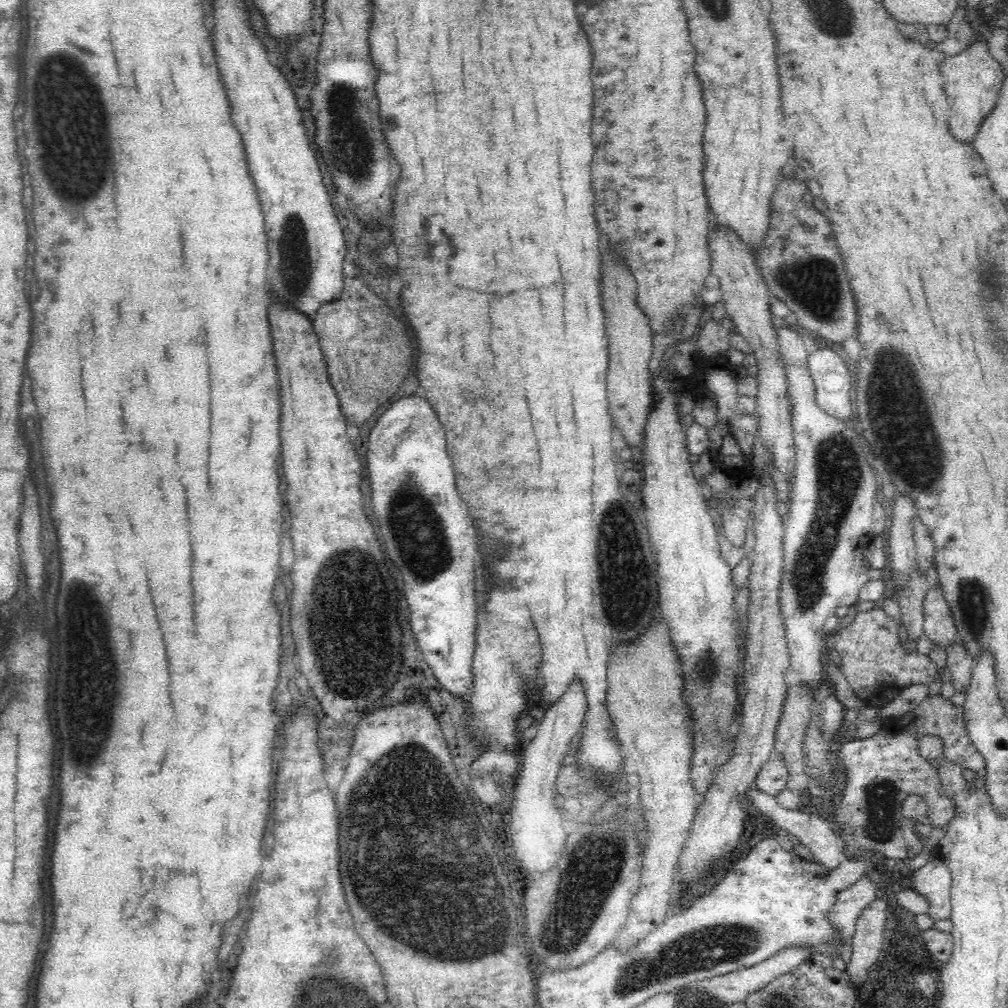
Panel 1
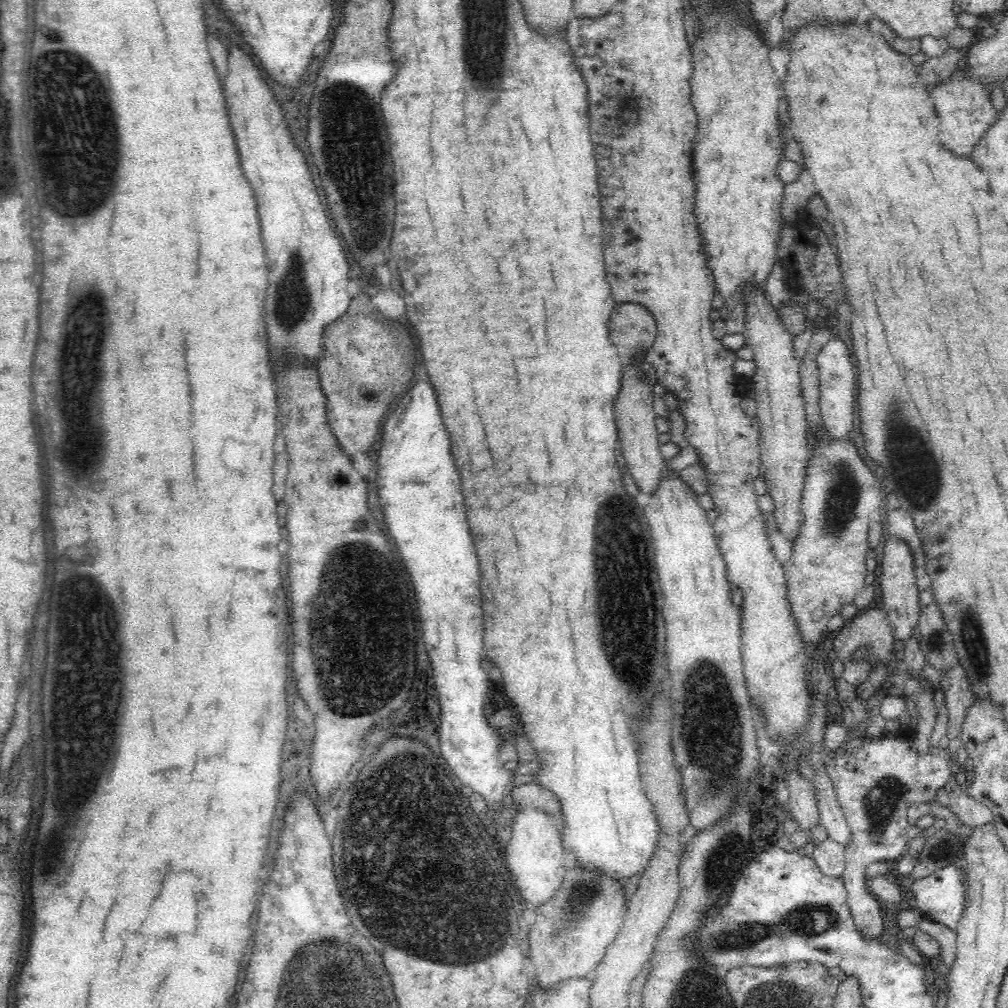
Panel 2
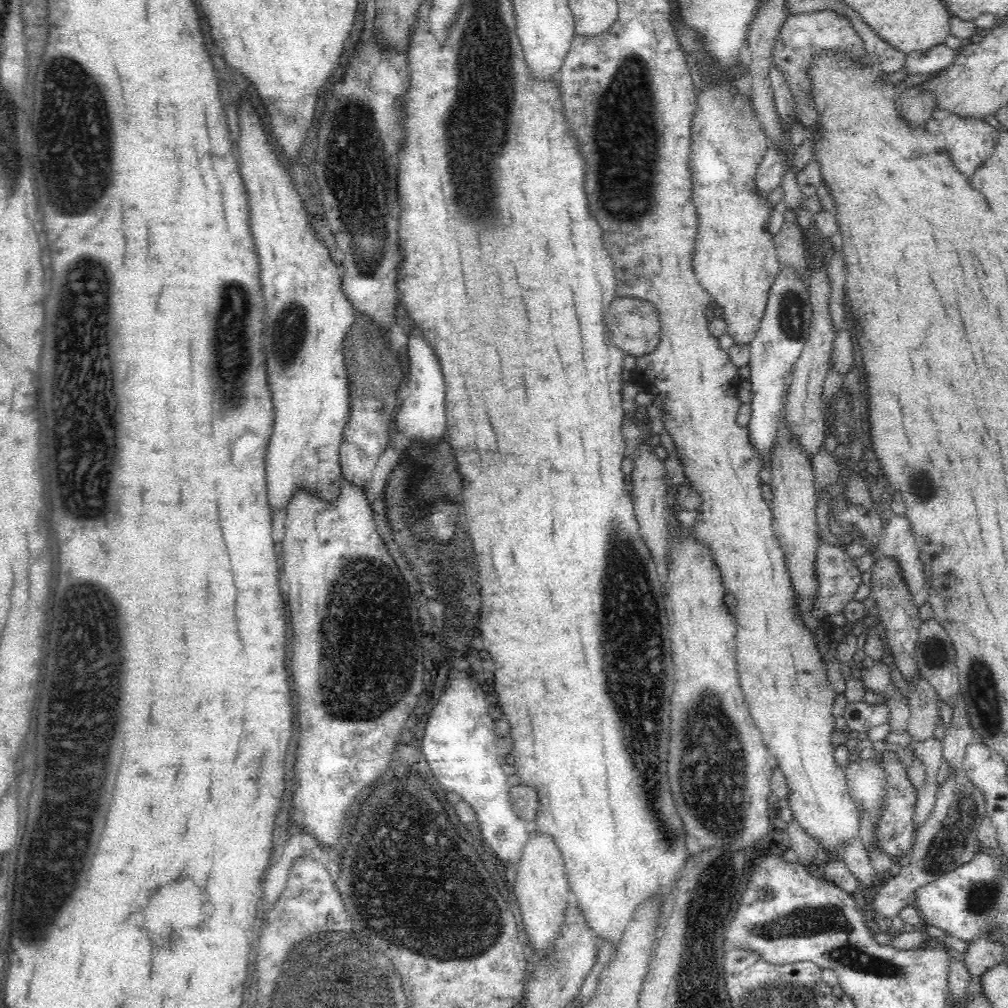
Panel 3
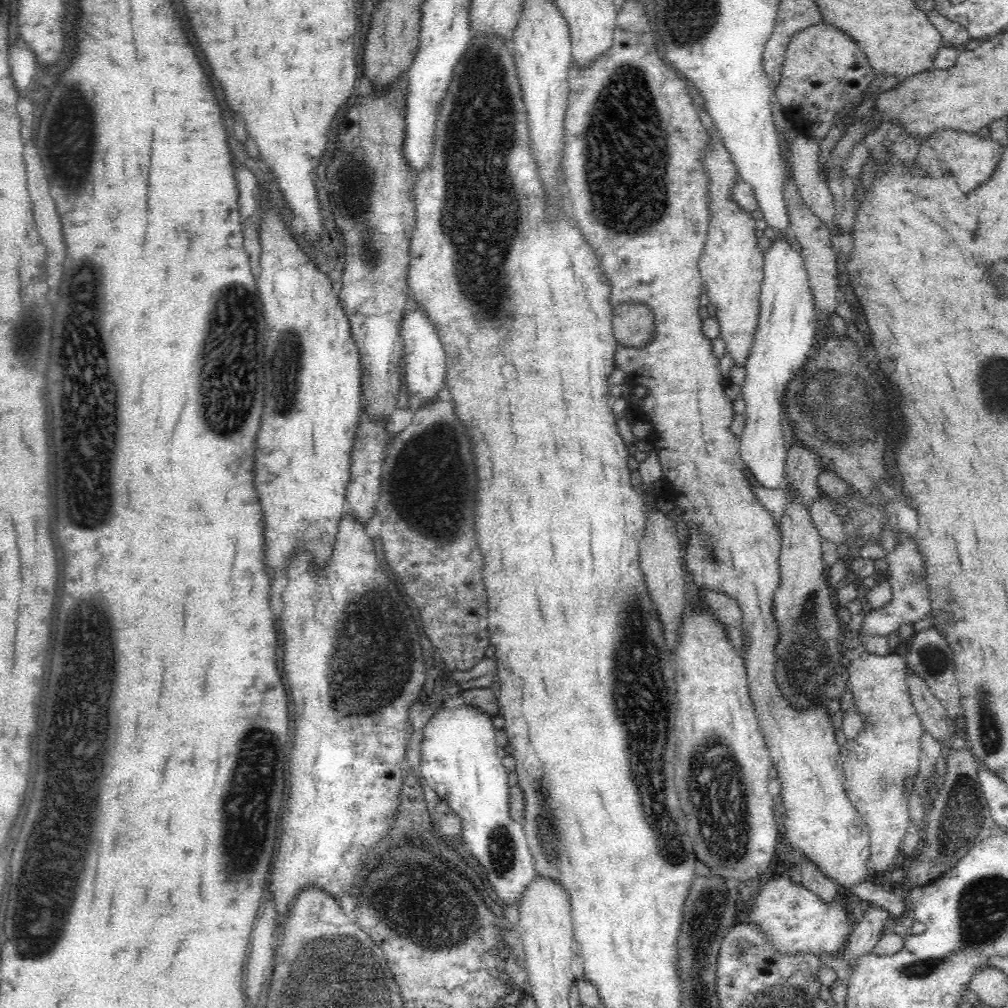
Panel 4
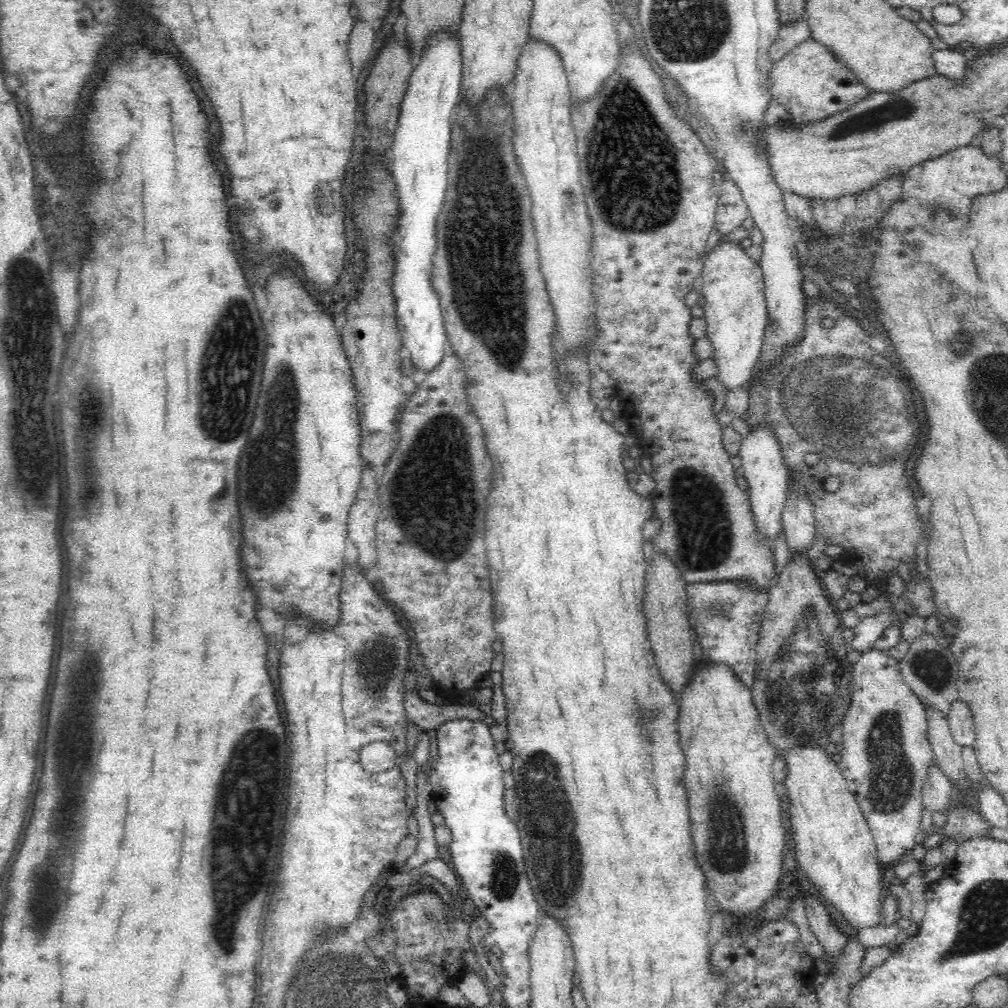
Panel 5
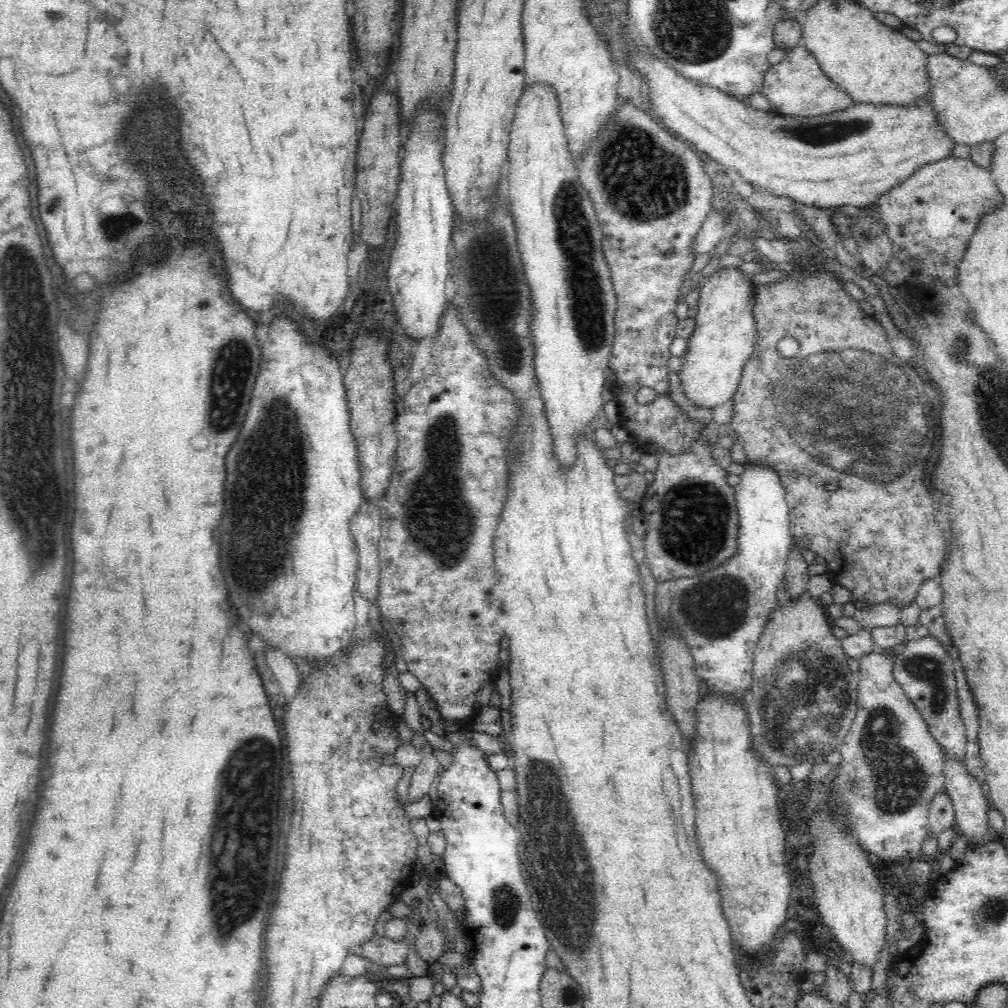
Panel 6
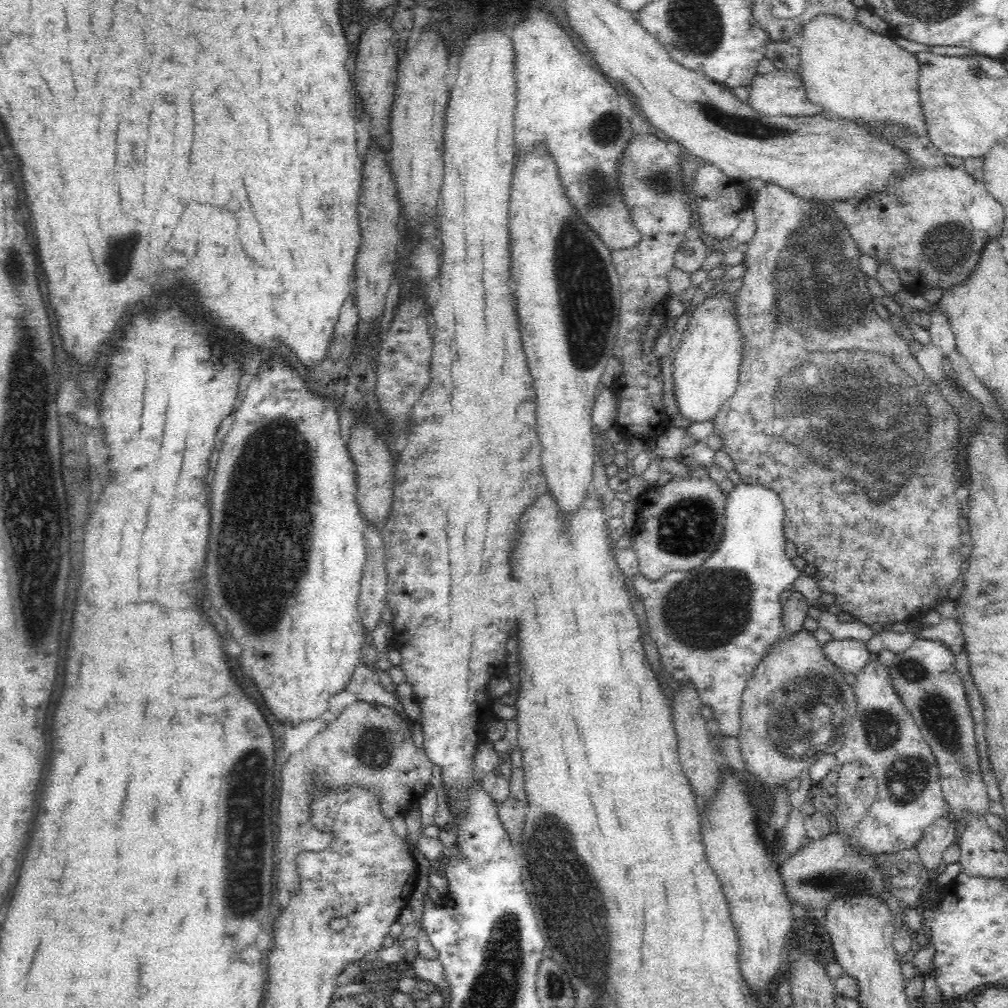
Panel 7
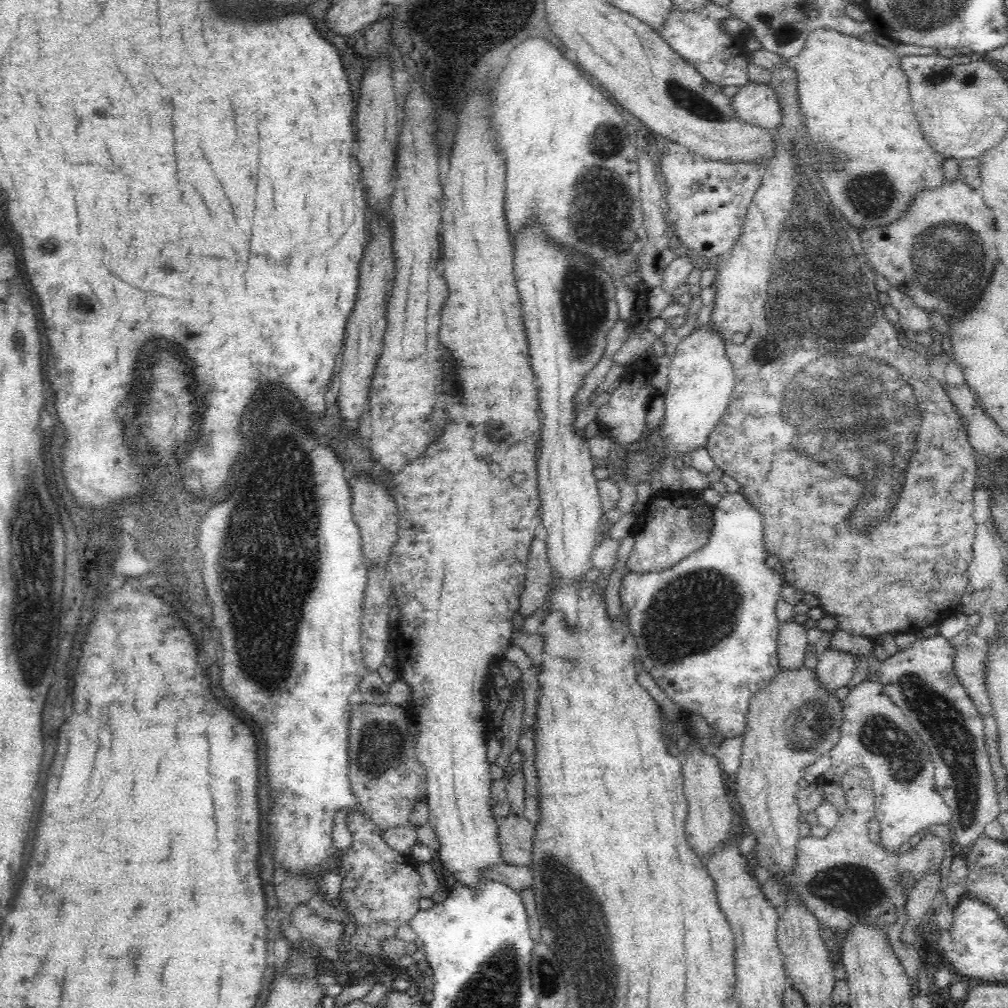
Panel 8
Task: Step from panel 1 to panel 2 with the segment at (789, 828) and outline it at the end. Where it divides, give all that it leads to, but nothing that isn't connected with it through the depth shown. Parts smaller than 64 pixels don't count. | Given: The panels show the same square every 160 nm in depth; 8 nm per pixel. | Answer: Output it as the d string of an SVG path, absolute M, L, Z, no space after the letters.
M830 838L816 844L813 860L822 874L830 878L842 879L846 872L845 848Z

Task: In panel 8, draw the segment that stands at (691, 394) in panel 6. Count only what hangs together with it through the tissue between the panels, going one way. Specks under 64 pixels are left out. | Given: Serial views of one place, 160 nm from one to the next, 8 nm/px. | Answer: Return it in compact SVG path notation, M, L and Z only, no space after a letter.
M708 324L698 330L693 330L690 335L681 339L676 347L675 354L671 357L669 386L662 394L666 412L661 425L645 437L638 438L638 440L626 445L624 448L624 460L626 461L620 460L616 456L613 461L608 461L604 468L594 468L593 476L596 481L605 479L613 481L612 475L620 474L635 487L641 483L647 483L651 486L649 482L651 477L654 474L660 477L658 471L658 461L660 459L671 457L672 462L674 462L676 458L682 459L685 455L689 456L694 449L707 446L710 433L714 430L714 427L718 426L722 414L726 412L726 408L730 404L731 394L734 393L736 384L734 368L725 354L725 345L720 333L710 331Z

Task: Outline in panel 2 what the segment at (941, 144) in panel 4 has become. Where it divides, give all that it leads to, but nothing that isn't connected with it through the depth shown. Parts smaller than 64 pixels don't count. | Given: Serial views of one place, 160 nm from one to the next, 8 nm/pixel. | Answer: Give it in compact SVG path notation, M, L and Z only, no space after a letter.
M961 67L946 82L936 85L931 90L931 95L940 121L937 127L939 128L939 140L942 147L948 148L952 154L956 154L960 158L970 158L973 148L978 146L983 134L997 121L999 113L990 101L990 90L988 90L988 87L984 87L976 77L968 77L968 75L960 73L960 69Z

